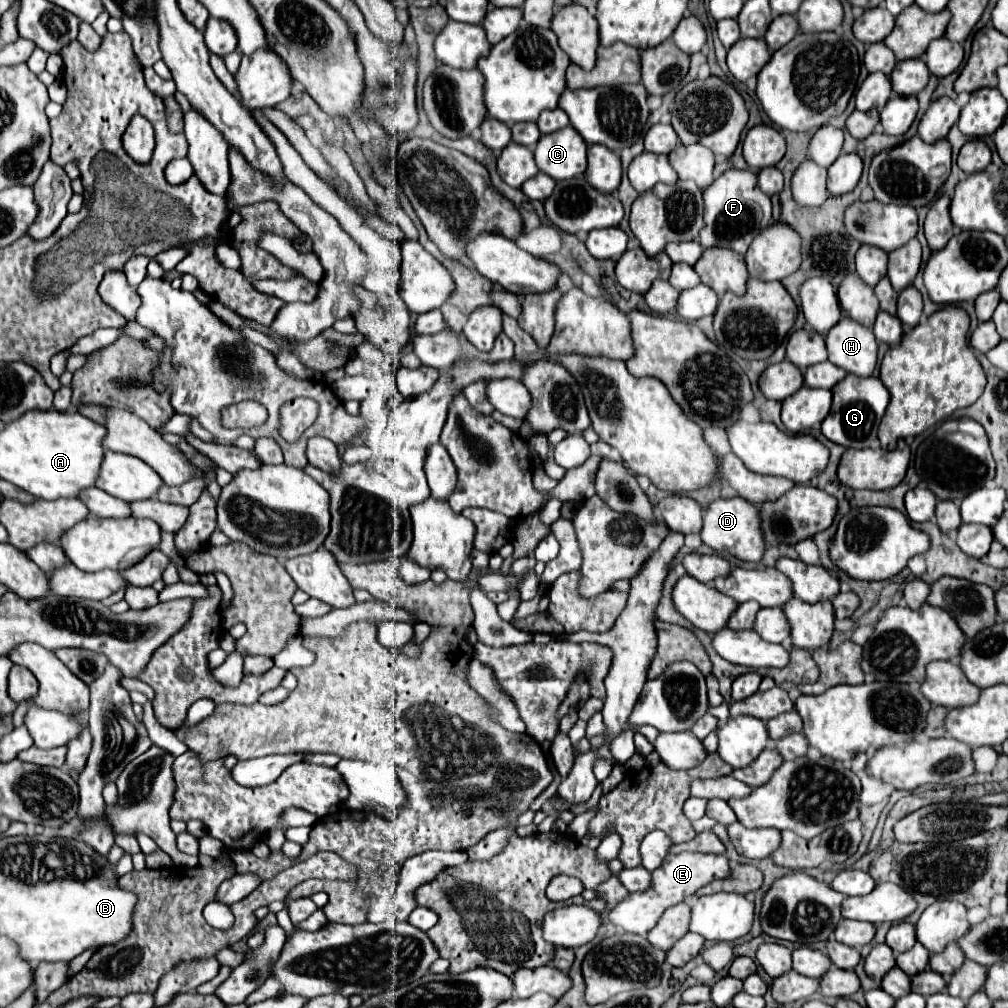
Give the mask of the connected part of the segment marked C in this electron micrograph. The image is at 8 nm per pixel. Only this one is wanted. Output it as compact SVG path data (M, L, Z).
M571 126L543 134L535 146L535 162L553 180L581 176L587 168L587 144Z

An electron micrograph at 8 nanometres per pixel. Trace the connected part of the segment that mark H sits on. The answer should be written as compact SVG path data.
M841 318L827 334L829 362L857 376L871 376L877 366L877 340L871 328Z

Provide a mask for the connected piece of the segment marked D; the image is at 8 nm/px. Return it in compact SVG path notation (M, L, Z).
M719 498L713 504L709 504L703 512L703 528L701 528L701 540L711 546L715 552L725 552L731 556L737 556L745 562L759 562L765 550L761 528L759 528L759 514L757 506L749 504L743 498Z

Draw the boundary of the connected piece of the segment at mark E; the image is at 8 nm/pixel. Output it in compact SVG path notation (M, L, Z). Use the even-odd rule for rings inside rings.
M691 852L667 854L663 864L651 872L651 886L645 892L627 894L615 908L609 910L609 920L623 932L647 934L657 924L665 908L687 900L711 880L727 876L729 876L729 862L721 854L691 854Z

